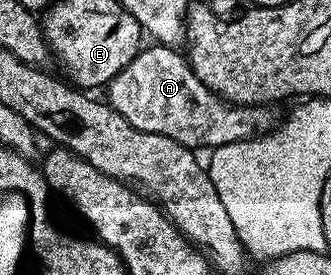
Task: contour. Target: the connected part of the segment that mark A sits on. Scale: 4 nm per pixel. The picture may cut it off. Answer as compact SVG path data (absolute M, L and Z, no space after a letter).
M147 45L138 51L128 68L108 83L110 106L120 112L132 128L168 136L191 148L243 142L275 129L276 121L270 106L235 106L233 102L225 102L198 79L189 61L178 53L173 46Z

